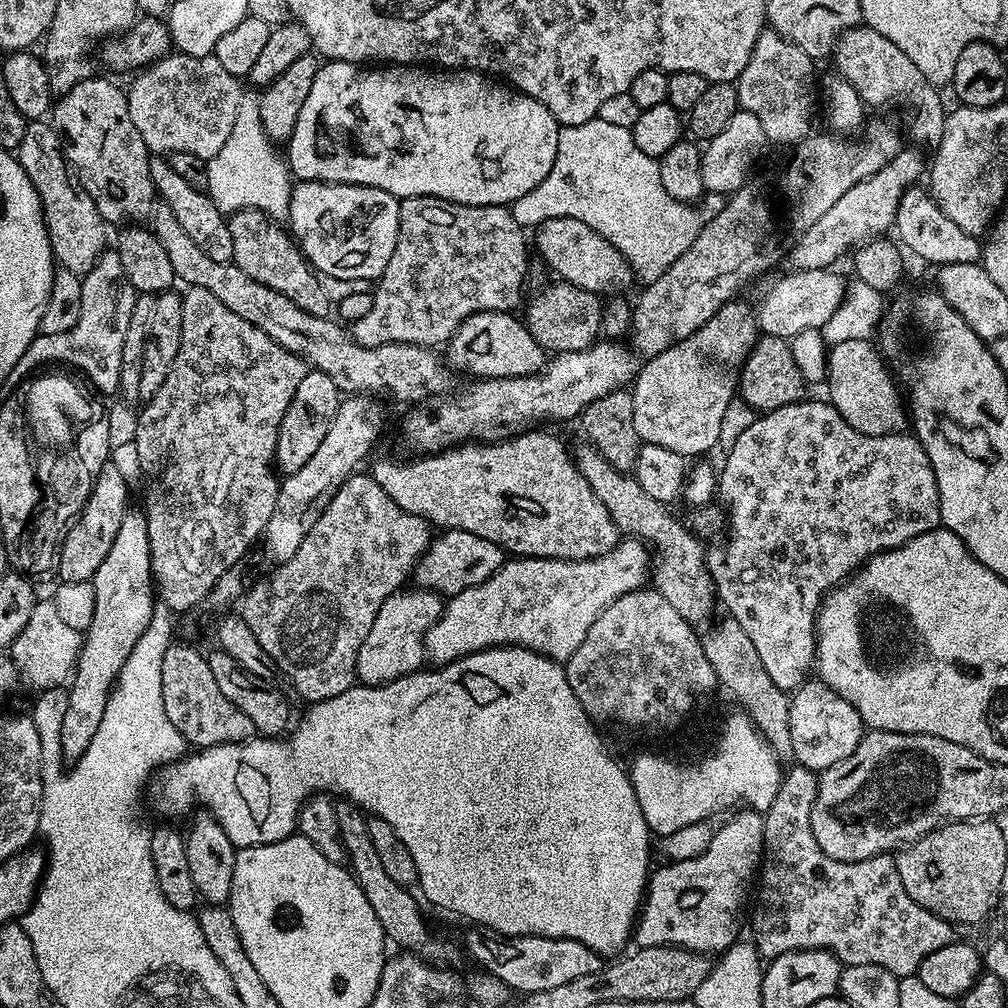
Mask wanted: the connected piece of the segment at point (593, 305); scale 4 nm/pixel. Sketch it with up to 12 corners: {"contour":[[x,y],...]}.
{"contour":[[561,280],[524,314],[546,352],[585,350],[603,301]]}

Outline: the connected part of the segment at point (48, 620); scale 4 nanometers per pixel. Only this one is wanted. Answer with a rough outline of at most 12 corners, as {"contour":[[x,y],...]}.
{"contour":[[41,599],[10,655],[25,681],[71,677],[82,633]]}

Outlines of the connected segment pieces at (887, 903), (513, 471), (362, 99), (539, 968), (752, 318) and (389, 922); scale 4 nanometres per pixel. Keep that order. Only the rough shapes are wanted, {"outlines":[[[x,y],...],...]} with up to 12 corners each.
{"outlines":[[[813,769],[764,819],[751,943],[915,976],[954,926],[891,855],[818,846]],[[525,430],[374,461],[402,510],[513,557],[618,543],[570,448]],[[321,63],[297,181],[510,206],[561,127],[482,72]],[[469,927],[468,952],[513,993],[594,974],[602,957],[566,938]],[[731,299],[643,363],[643,443],[686,458],[720,444],[757,313]],[[337,799],[347,863],[385,937],[433,966],[455,946],[428,929],[407,888],[382,870],[369,817]]]}

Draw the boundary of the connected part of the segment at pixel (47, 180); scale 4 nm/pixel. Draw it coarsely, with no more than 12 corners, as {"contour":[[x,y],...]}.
{"contour":[[31,121],[14,155],[38,190],[57,265],[84,277],[109,247],[59,132]]}

